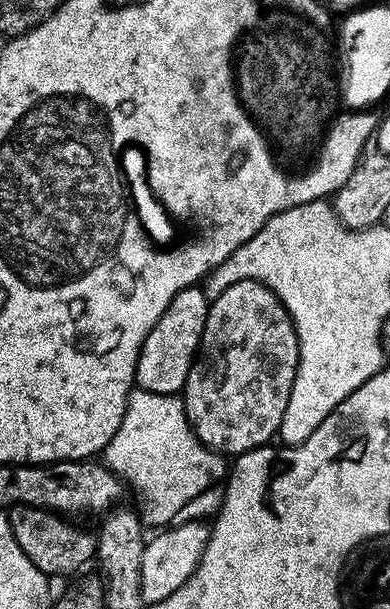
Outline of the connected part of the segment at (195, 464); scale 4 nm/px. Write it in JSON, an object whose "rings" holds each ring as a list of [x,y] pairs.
{"rings":[[[140,388],[132,389],[127,396],[125,414],[122,416],[121,426],[117,428],[110,442],[103,451],[106,467],[119,478],[123,479],[139,492],[143,498],[139,515],[144,527],[157,526],[163,528],[170,525],[175,513],[184,504],[209,487],[218,485],[229,472],[228,459],[220,452],[213,452],[207,448],[191,428],[184,404],[180,395],[153,394]]]}

